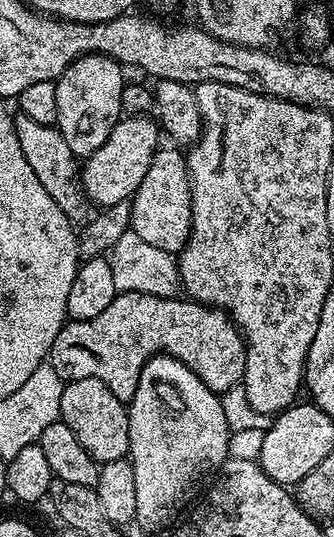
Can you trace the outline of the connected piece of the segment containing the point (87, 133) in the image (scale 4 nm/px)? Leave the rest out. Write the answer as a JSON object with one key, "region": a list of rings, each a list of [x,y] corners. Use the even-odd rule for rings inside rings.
{"region":[[[81,55],[55,80],[58,93],[58,117],[55,126],[72,148],[93,146],[92,107],[100,111],[111,99],[113,102],[114,96],[126,82],[123,73],[125,74],[121,64],[115,59],[109,59],[107,55]]]}

